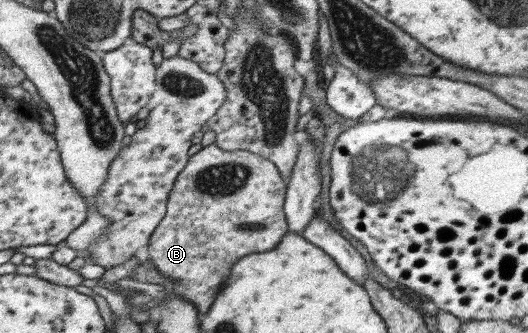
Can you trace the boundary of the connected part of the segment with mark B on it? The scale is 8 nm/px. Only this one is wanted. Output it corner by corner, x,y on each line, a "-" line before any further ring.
216,143
209,144
208,146
201,147
199,151
196,151
192,156
187,158
187,162
184,169
178,174
170,193
168,194
165,214
162,221
156,226
153,234
150,235
147,246
143,249
143,255
146,259
150,260
150,263
154,265
154,269
162,275
166,275
168,279
172,279
172,290
181,298
181,300
187,300
191,304
194,304
196,311
204,313
212,305
214,294
218,292
218,288
222,286
222,282
226,280
226,274
230,272
230,266
240,258
240,256
246,256
252,252
252,248
256,248
256,252
266,252
266,250
272,250
280,238
287,234
287,223
285,222
285,216
283,212
283,202
285,198
285,184
286,181
282,180
282,177
277,172
277,169
268,160
261,158
257,154
251,153
246,150
232,150
224,151

